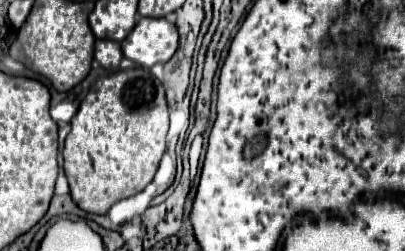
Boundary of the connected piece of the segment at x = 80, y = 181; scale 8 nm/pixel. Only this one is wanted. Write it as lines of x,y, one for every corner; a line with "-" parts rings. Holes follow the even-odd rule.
148,68
118,70
94,82
64,144
64,172
72,200
90,214
108,214
118,200
142,192
166,152
168,104
164,86
-
124,90
124,96
122,96

